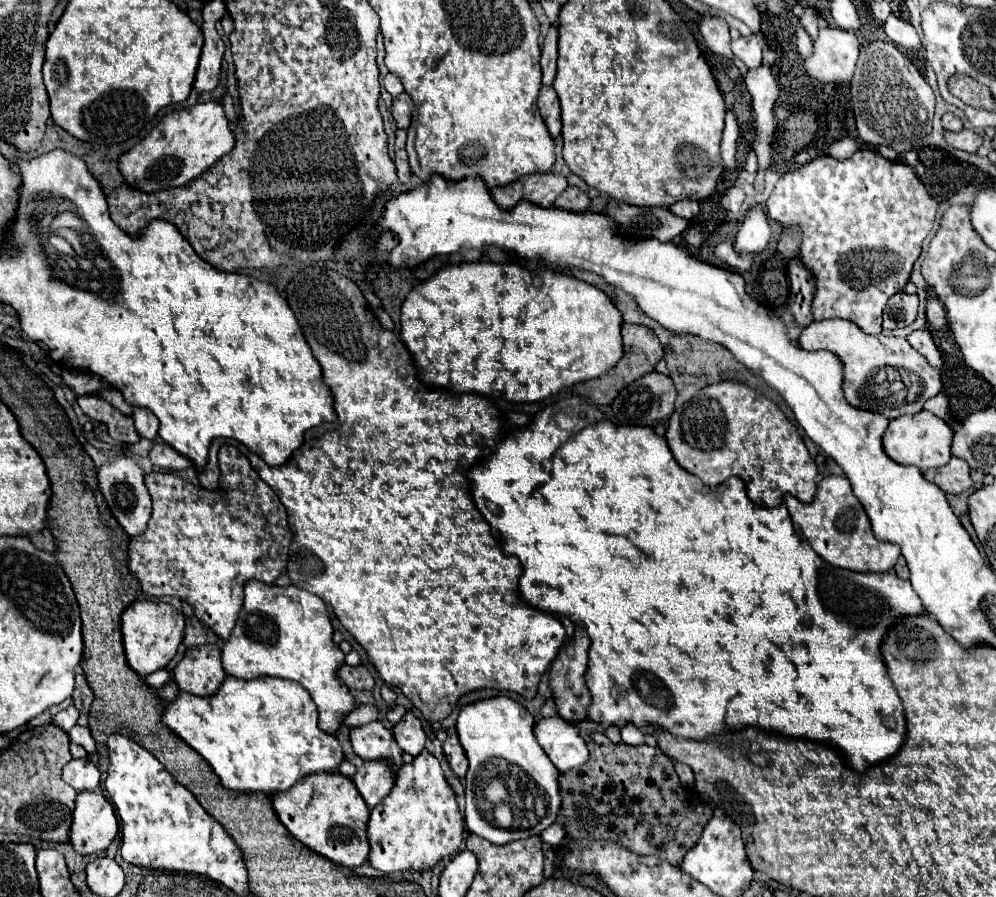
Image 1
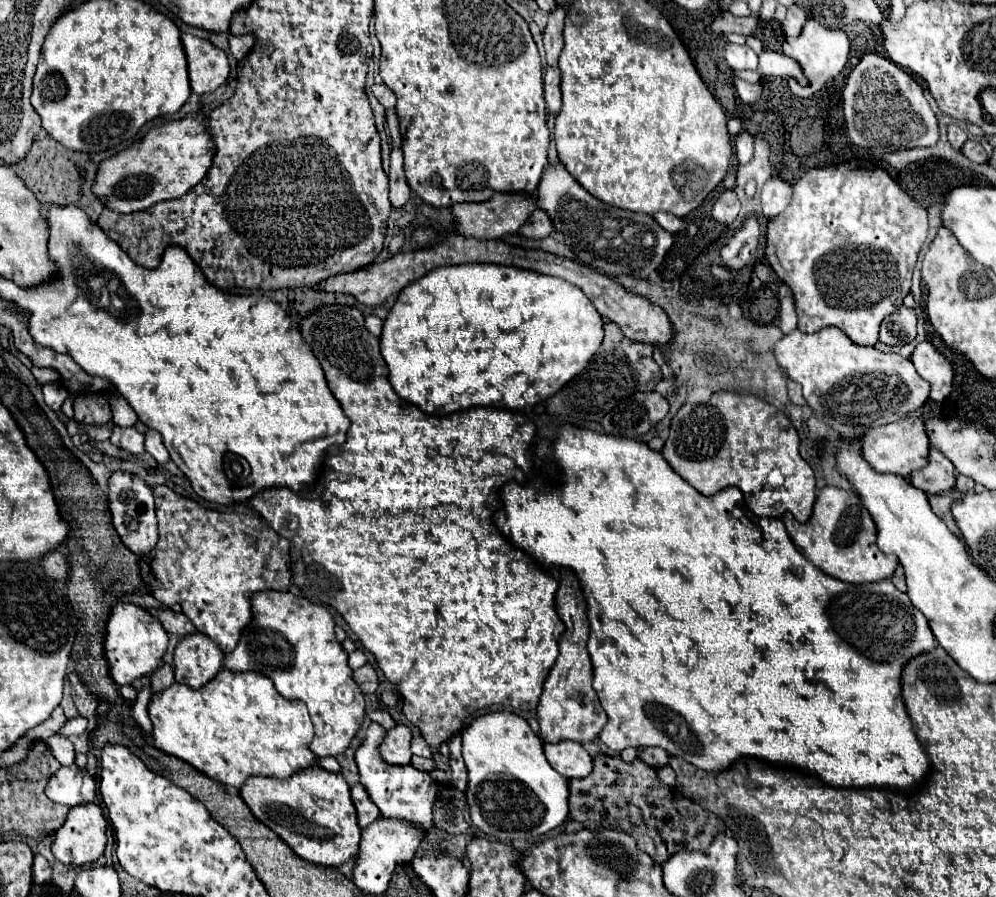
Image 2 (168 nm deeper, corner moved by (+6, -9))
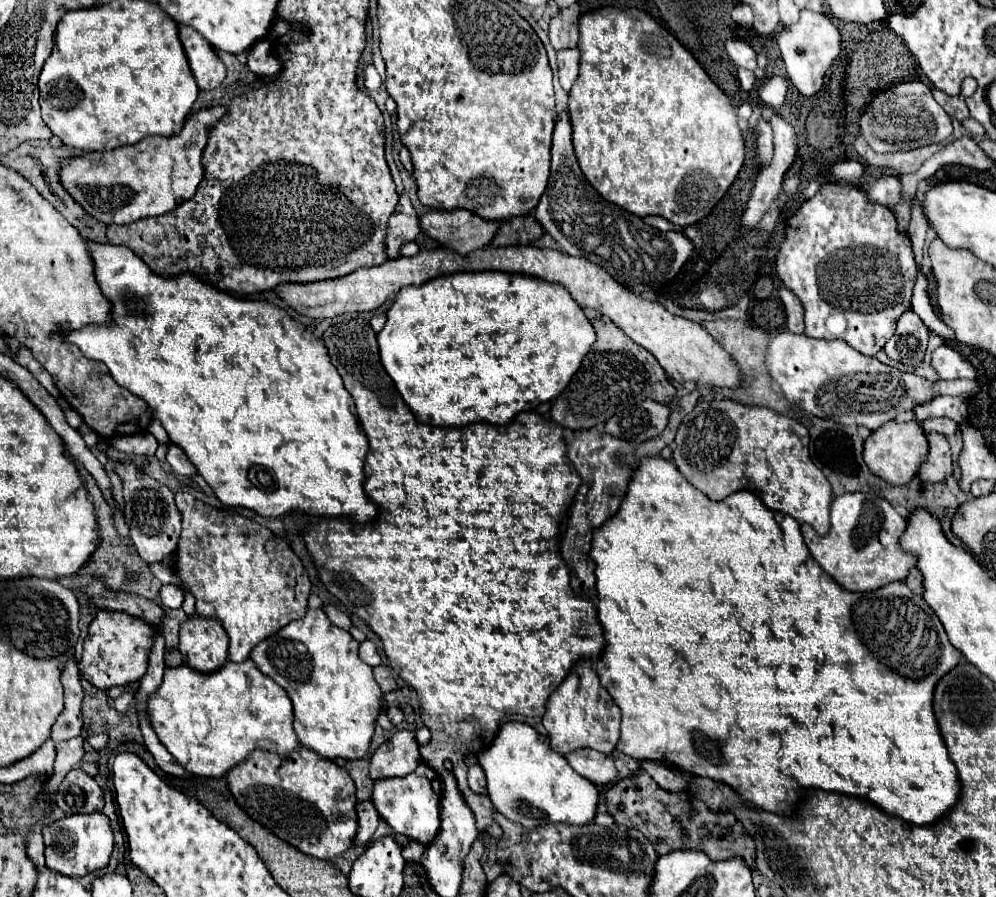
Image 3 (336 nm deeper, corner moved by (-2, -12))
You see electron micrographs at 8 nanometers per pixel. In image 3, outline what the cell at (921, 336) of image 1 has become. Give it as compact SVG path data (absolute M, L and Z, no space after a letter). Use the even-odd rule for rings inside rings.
M945 344L933 352L933 368L939 372L939 376L943 380L977 376L975 366L969 360L965 360L963 356L959 356L957 350L953 350L951 346L945 346Z

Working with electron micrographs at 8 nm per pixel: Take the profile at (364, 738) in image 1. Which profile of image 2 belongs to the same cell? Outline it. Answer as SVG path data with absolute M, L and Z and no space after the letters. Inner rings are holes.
M371 723L367 729L367 735L363 739L363 743L357 747L355 751L355 763L359 767L359 775L361 775L361 785L367 789L369 797L373 799L373 803L379 807L383 817L395 817L395 819L407 819L423 829L431 829L433 827L433 801L437 795L437 781L431 779L429 773L417 771L411 765L389 765L387 761L383 761L381 753L379 753L379 745L385 737L385 729L379 723Z

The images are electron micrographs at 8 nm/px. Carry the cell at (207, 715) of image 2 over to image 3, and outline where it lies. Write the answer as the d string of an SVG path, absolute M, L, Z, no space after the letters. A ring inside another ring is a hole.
M245 660L241 664L227 662L217 672L207 674L197 672L187 664L165 668L159 690L153 692L147 700L147 716L169 754L173 754L185 770L203 778L225 778L233 766L237 766L257 748L287 754L299 744L293 732L293 708L287 692L277 686L269 676L261 674L253 660Z

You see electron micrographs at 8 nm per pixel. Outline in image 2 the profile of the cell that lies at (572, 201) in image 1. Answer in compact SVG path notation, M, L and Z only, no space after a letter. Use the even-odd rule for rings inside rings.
M535 209L529 221L519 229L519 233L531 239L545 239L553 233L553 223L549 221L549 215L543 209Z

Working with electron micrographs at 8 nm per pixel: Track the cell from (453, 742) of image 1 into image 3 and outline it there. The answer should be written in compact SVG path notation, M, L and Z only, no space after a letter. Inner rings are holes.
M479 764L469 766L469 786L477 794L487 794L487 788L485 788L485 772L479 768Z

